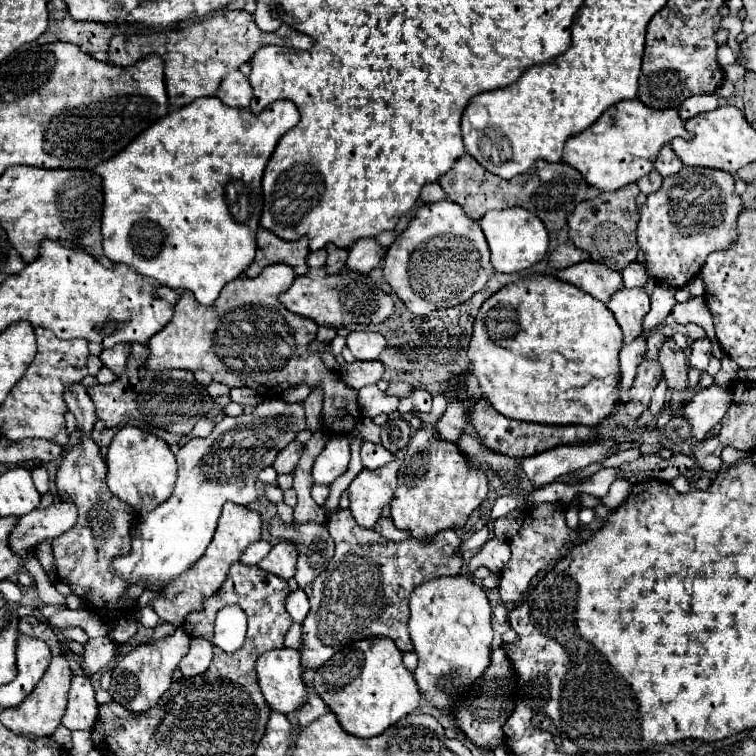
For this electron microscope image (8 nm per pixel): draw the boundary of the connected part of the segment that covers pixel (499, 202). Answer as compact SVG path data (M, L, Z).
M468 153L464 157L460 157L458 163L438 179L438 183L448 193L448 197L452 201L456 201L458 205L462 205L466 215L476 221L490 209L506 209L506 207L520 205L520 207L526 207L528 211L536 213L544 221L544 225L550 233L556 233L566 225L568 215L574 211L574 207L580 201L586 201L588 191L590 191L590 185L584 181L580 171L576 171L574 167L570 167L562 161L560 163L538 161L530 173L522 173L522 175L516 175L510 181L506 181L506 179L500 179L498 175L488 173Z

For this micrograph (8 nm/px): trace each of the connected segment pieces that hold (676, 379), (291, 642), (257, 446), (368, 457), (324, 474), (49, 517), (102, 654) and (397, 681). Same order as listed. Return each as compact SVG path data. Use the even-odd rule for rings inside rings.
M668 337L658 353L658 363L662 365L664 379L670 389L684 389L688 379L688 359L682 349L674 343L672 337Z
M293 623L286 635L286 647L290 649L300 649L300 643L302 643L302 631L301 624Z
M266 403L264 409L266 411L262 411L262 415L256 415L256 413L254 415L238 415L238 417L228 417L226 415L220 423L214 425L214 431L208 437L190 439L184 447L180 447L180 451L176 453L178 479L176 479L176 487L174 487L172 495L160 507L142 515L140 523L134 523L130 553L114 557L110 561L110 569L118 577L122 577L128 583L144 583L144 591L158 593L172 579L176 579L178 575L188 571L204 555L206 547L212 541L222 505L226 501L232 501L232 503L238 503L238 505L250 505L250 503L256 501L256 497L258 497L258 491L256 491L258 473L264 467L272 465L278 451L282 447L286 447L290 441L294 441L294 435L306 427L304 425L304 421L306 421L304 409L302 409L300 403L284 405L282 415L270 415L270 403Z
M370 441L362 445L362 463L366 469L378 469L390 461L394 461L394 455L386 451L382 445L374 445Z
M336 435L332 437L324 451L316 457L312 467L312 483L316 485L330 485L334 479L338 479L342 473L346 473L350 463L350 449L348 449L348 437Z
M56 501L48 507L38 507L18 519L18 525L10 535L10 547L16 553L24 553L28 549L36 551L40 541L66 533L76 525L76 521L78 509L70 501Z
M96 637L96 639L90 639L84 647L84 655L82 655L82 669L86 675L94 675L96 671L100 671L102 667L106 667L110 663L110 659L114 657L118 645L108 637Z
M386 637L372 639L364 651L364 639L340 649L322 667L316 669L314 689L338 715L340 725L358 737L374 737L414 713L420 705L418 685L414 675L404 667L402 653L394 641Z

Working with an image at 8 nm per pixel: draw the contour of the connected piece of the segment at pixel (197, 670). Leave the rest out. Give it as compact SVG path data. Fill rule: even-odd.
M192 639L188 655L180 661L180 671L184 677L202 675L212 661L212 643L206 639Z

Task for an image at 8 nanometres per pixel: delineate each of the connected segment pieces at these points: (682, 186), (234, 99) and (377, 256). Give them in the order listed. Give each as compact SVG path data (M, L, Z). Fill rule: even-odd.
M684 167L680 173L666 177L662 187L648 195L648 201L640 209L640 221L638 221L638 245L644 253L644 263L650 269L650 275L656 277L656 281L666 281L662 285L670 287L684 287L690 279L694 279L702 265L706 263L706 257L712 251L724 249L734 241L734 221L738 213L742 211L742 201L734 193L734 177L720 169L710 167Z
M234 71L222 79L216 95L230 107L250 107L252 85L244 73Z
M362 237L350 247L346 267L352 271L370 273L386 255L386 249L376 241L376 237Z

